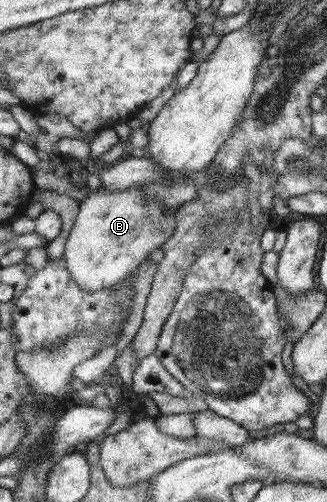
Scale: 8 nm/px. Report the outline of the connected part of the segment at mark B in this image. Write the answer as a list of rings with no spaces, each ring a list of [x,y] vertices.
[[[141,188],[110,193],[98,190],[81,204],[81,212],[67,241],[65,260],[74,280],[82,290],[94,294],[126,280],[154,250],[162,249],[176,233],[174,213],[164,211],[159,203],[143,198]]]

